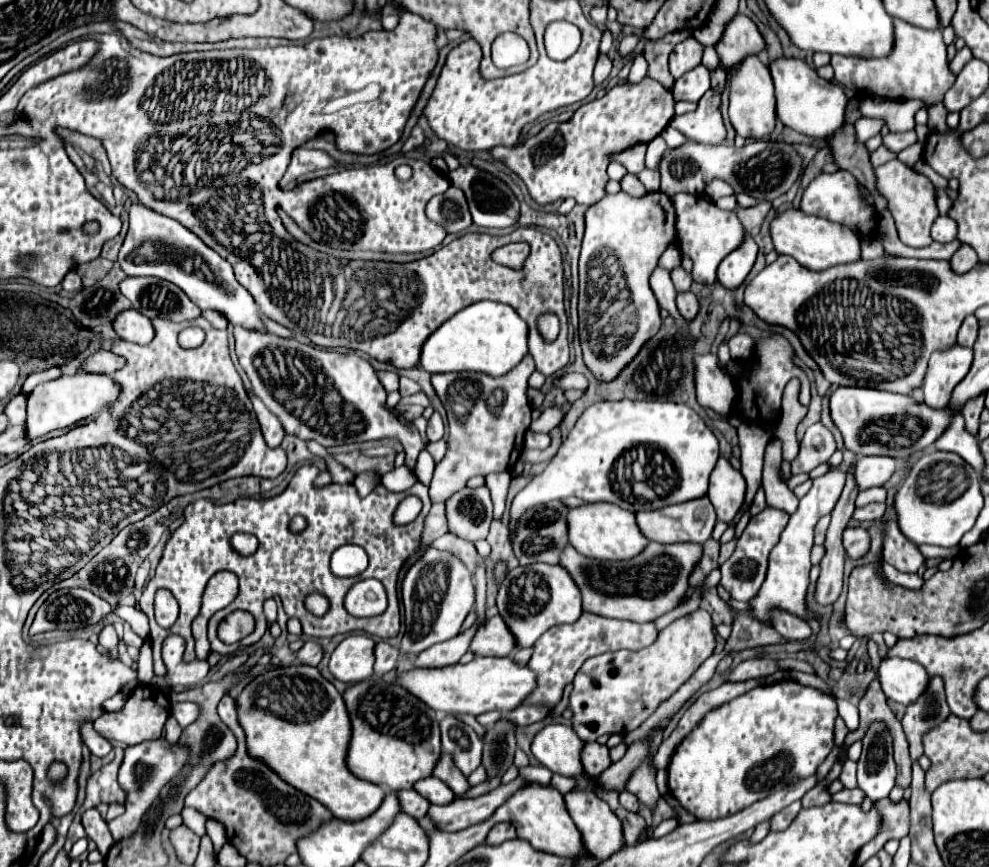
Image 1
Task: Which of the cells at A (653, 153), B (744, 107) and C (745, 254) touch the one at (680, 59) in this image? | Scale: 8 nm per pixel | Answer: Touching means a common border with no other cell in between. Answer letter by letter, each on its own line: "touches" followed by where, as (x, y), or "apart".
A: apart
B: apart
C: apart

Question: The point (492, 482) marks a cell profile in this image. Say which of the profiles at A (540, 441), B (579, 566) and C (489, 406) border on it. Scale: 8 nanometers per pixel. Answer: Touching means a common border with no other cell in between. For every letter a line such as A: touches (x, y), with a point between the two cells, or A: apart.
A: apart
B: apart
C: touches (496, 473)

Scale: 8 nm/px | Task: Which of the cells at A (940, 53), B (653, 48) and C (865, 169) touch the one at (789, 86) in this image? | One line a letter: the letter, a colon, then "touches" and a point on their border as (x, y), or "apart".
A: touches (842, 87)
B: apart
C: touches (833, 132)

